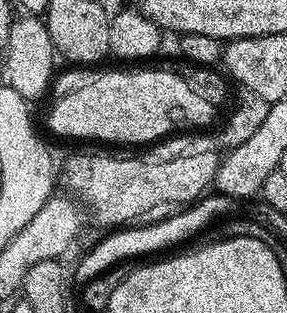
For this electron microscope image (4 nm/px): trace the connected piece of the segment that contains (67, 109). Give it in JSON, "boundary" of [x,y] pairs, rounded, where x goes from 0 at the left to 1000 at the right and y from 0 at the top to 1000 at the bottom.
{"boundary":[[[436,217],[449,224],[366,224],[328,243],[314,262],[240,288],[171,351],[171,415],[213,441],[328,441],[338,454],[439,454],[449,466],[557,454],[592,431],[672,422],[714,409],[749,364],[749,342],[707,307],[690,307],[617,240],[613,220],[491,224],[505,217]]]}

